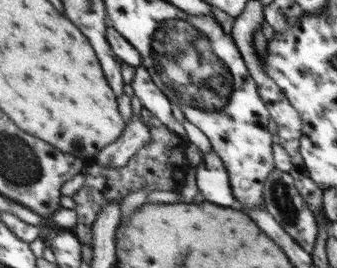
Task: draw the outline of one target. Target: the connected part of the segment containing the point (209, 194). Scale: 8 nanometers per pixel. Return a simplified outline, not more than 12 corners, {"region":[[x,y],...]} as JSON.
{"region":[[214,150],[196,168],[204,200],[232,206],[226,164]]}

